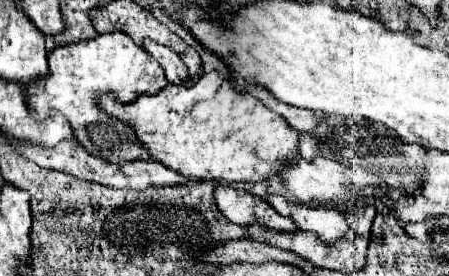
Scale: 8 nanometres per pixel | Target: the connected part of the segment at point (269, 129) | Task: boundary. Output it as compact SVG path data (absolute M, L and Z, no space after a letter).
M208 72L194 86L178 88L168 84L154 96L138 96L138 100L130 104L118 102L114 96L106 94L98 98L98 108L108 116L130 126L138 138L138 142L148 150L148 154L164 164L166 168L196 180L212 180L212 182L260 182L272 174L278 174L278 168L290 160L298 160L298 134L272 110L268 110L260 100L250 94L234 92L228 74L224 72Z

